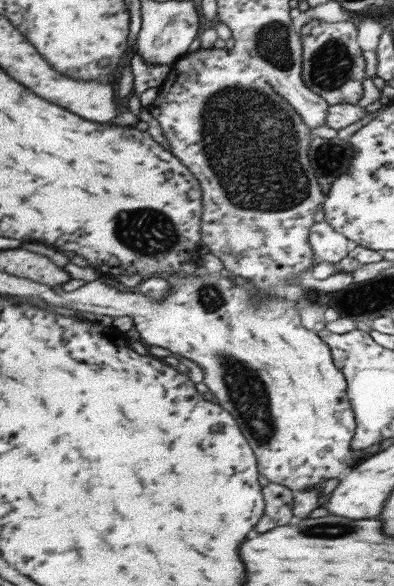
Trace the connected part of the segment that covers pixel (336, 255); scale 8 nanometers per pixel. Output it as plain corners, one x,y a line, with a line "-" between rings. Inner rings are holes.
326,221
316,223
316,230
312,230
312,250
325,263
338,263
346,256
348,239
344,234
333,229

